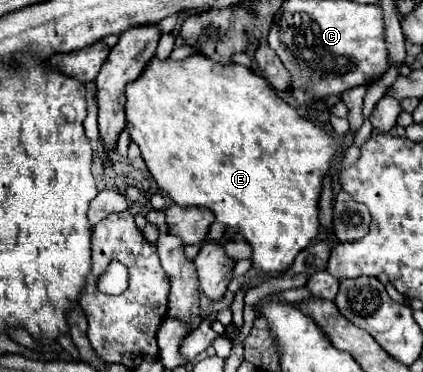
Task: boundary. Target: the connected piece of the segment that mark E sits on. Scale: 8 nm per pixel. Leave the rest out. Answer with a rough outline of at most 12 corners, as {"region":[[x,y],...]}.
{"region":[[152,59],[126,123],[176,205],[286,273],[338,143],[252,69]]}

